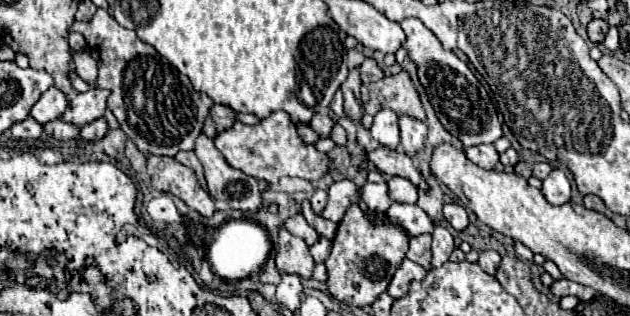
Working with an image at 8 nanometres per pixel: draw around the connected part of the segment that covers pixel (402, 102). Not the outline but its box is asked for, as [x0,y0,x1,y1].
[362,71,426,121]

